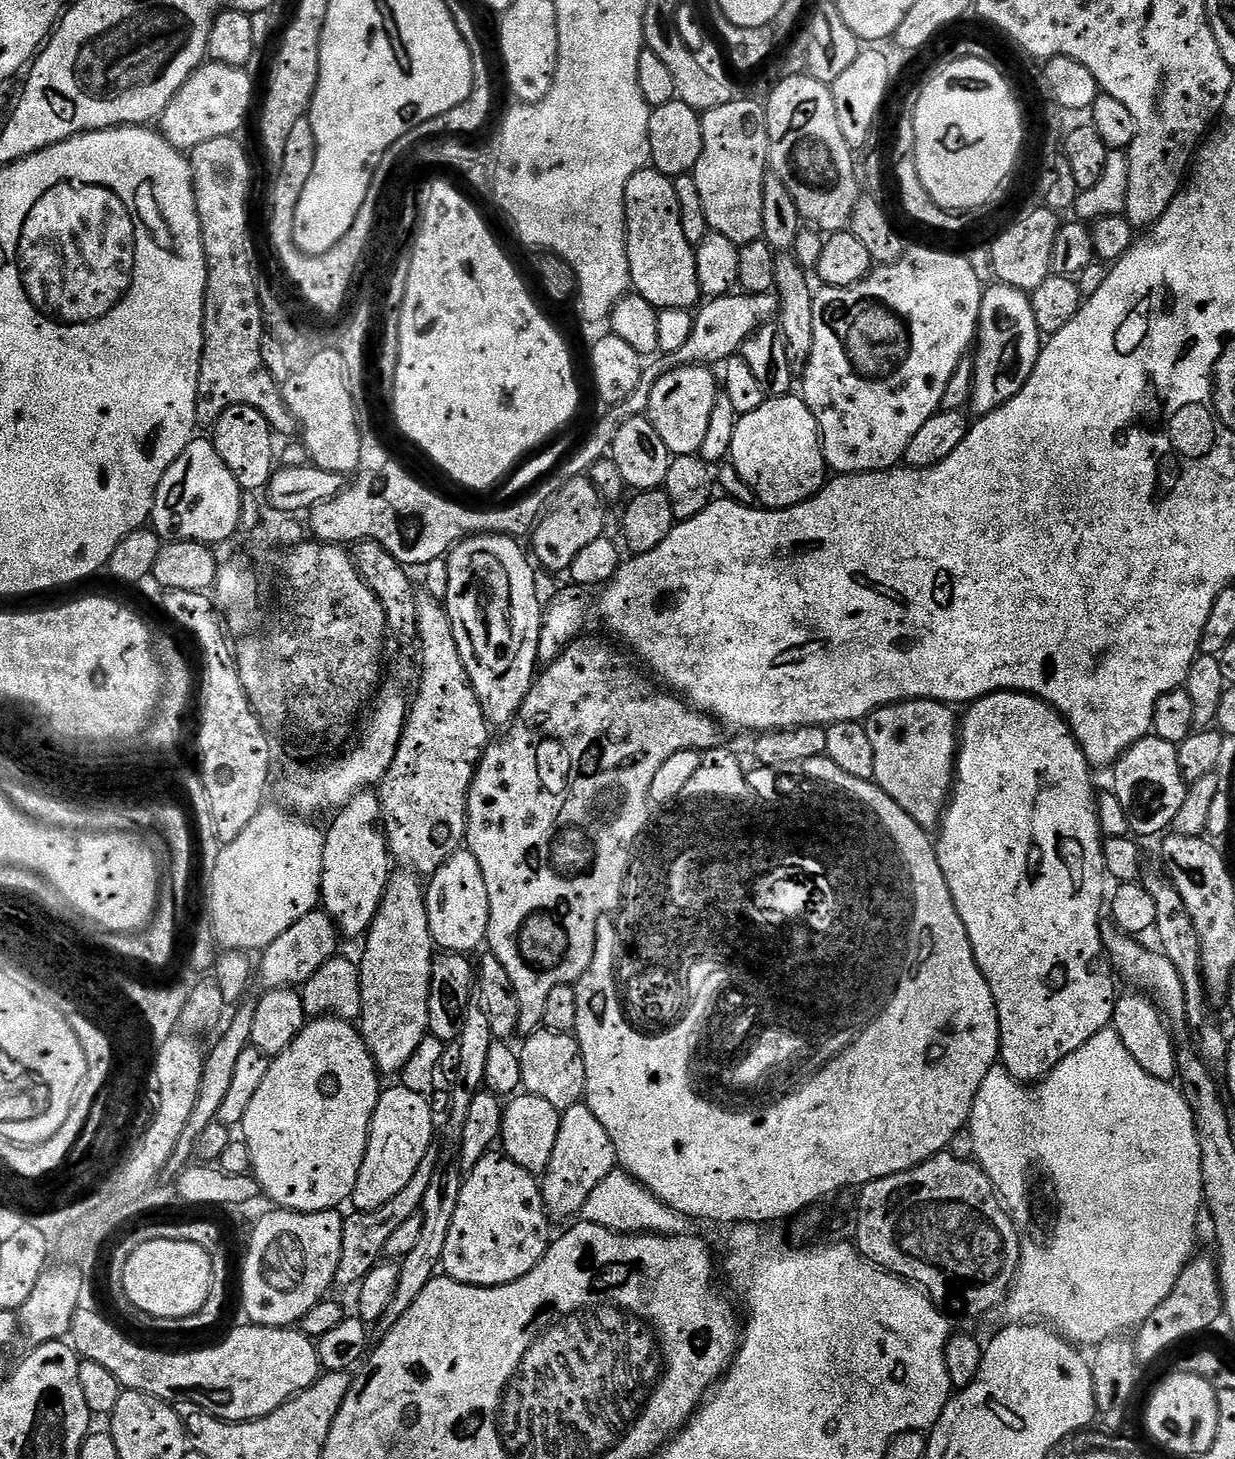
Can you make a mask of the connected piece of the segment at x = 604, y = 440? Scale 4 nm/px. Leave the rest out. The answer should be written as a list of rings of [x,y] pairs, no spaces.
[[[731,292],[727,296],[718,296],[705,301],[701,308],[695,313],[693,320],[695,322],[694,330],[691,331],[690,339],[681,349],[676,350],[674,354],[659,355],[651,362],[644,364],[642,374],[638,378],[638,386],[630,398],[622,398],[622,402],[611,405],[607,409],[608,413],[596,424],[596,429],[588,436],[588,441],[567,457],[563,467],[563,480],[573,480],[575,476],[583,476],[587,473],[594,462],[598,462],[603,456],[609,455],[614,442],[614,434],[626,422],[635,416],[642,416],[647,413],[650,406],[650,394],[666,372],[670,370],[684,368],[686,365],[698,364],[701,366],[716,366],[730,356],[737,355],[742,349],[743,344],[750,336],[762,325],[771,323],[779,313],[779,297],[772,292],[763,292],[762,294],[752,294],[745,292]]]

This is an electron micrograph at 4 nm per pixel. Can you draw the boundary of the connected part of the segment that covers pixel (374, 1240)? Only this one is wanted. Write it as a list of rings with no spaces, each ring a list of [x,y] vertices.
[[[435,1151],[428,1152],[426,1158],[422,1158],[418,1170],[414,1170],[414,1178],[410,1178],[410,1182],[406,1182],[404,1189],[399,1194],[394,1194],[390,1202],[386,1202],[386,1206],[369,1212],[353,1211],[352,1216],[350,1214],[344,1216],[340,1261],[335,1278],[337,1285],[341,1284],[344,1288],[350,1287],[351,1284],[352,1287],[359,1285],[360,1281],[366,1278],[366,1274],[370,1274],[370,1270],[381,1263],[386,1242],[394,1235],[394,1230],[398,1230],[398,1226],[402,1226],[406,1218],[419,1213],[422,1202],[426,1198],[426,1189],[430,1186],[430,1177],[434,1175],[436,1158]]]

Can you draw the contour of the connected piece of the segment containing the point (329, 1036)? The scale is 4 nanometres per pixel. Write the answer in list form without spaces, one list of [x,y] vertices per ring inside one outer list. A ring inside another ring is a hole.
[[[312,1018],[305,1023],[304,1028],[269,1063],[266,1070],[266,1079],[262,1081],[262,1087],[254,1099],[250,1101],[250,1107],[246,1109],[246,1118],[242,1125],[242,1139],[250,1150],[250,1162],[252,1163],[251,1175],[254,1176],[260,1185],[260,1191],[266,1197],[273,1200],[277,1209],[286,1212],[331,1212],[339,1209],[339,1204],[347,1205],[352,1198],[354,1182],[358,1182],[358,1170],[362,1170],[362,1158],[366,1154],[368,1145],[368,1131],[372,1125],[372,1115],[378,1106],[378,1098],[382,1091],[381,1073],[376,1067],[370,1050],[364,1044],[364,1038],[360,1035],[355,1023],[338,1020],[335,1018]]]

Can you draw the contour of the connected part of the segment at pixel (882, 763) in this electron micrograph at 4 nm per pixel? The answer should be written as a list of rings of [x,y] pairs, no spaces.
[[[901,700],[898,704],[887,704],[885,708],[874,710],[863,721],[874,750],[875,784],[926,830],[935,829],[941,823],[954,787],[958,716],[952,712],[955,711],[949,705],[941,704],[938,700]]]

